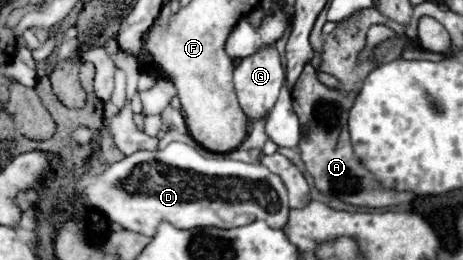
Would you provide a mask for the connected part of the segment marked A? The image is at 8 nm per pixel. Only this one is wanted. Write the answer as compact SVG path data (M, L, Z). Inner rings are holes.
M312 65L304 67L302 83L298 85L298 89L292 91L292 107L302 127L298 151L308 175L314 179L314 187L320 193L334 195L340 201L356 205L356 207L376 207L376 209L392 207L398 203L410 203L414 199L414 193L398 193L398 191L384 189L368 173L368 169L360 165L360 159L352 151L348 125L346 125L352 101L342 97L340 91L322 85L316 79L316 71ZM304 129L308 129L308 133L304 133ZM334 139L336 139L336 147L334 147Z

